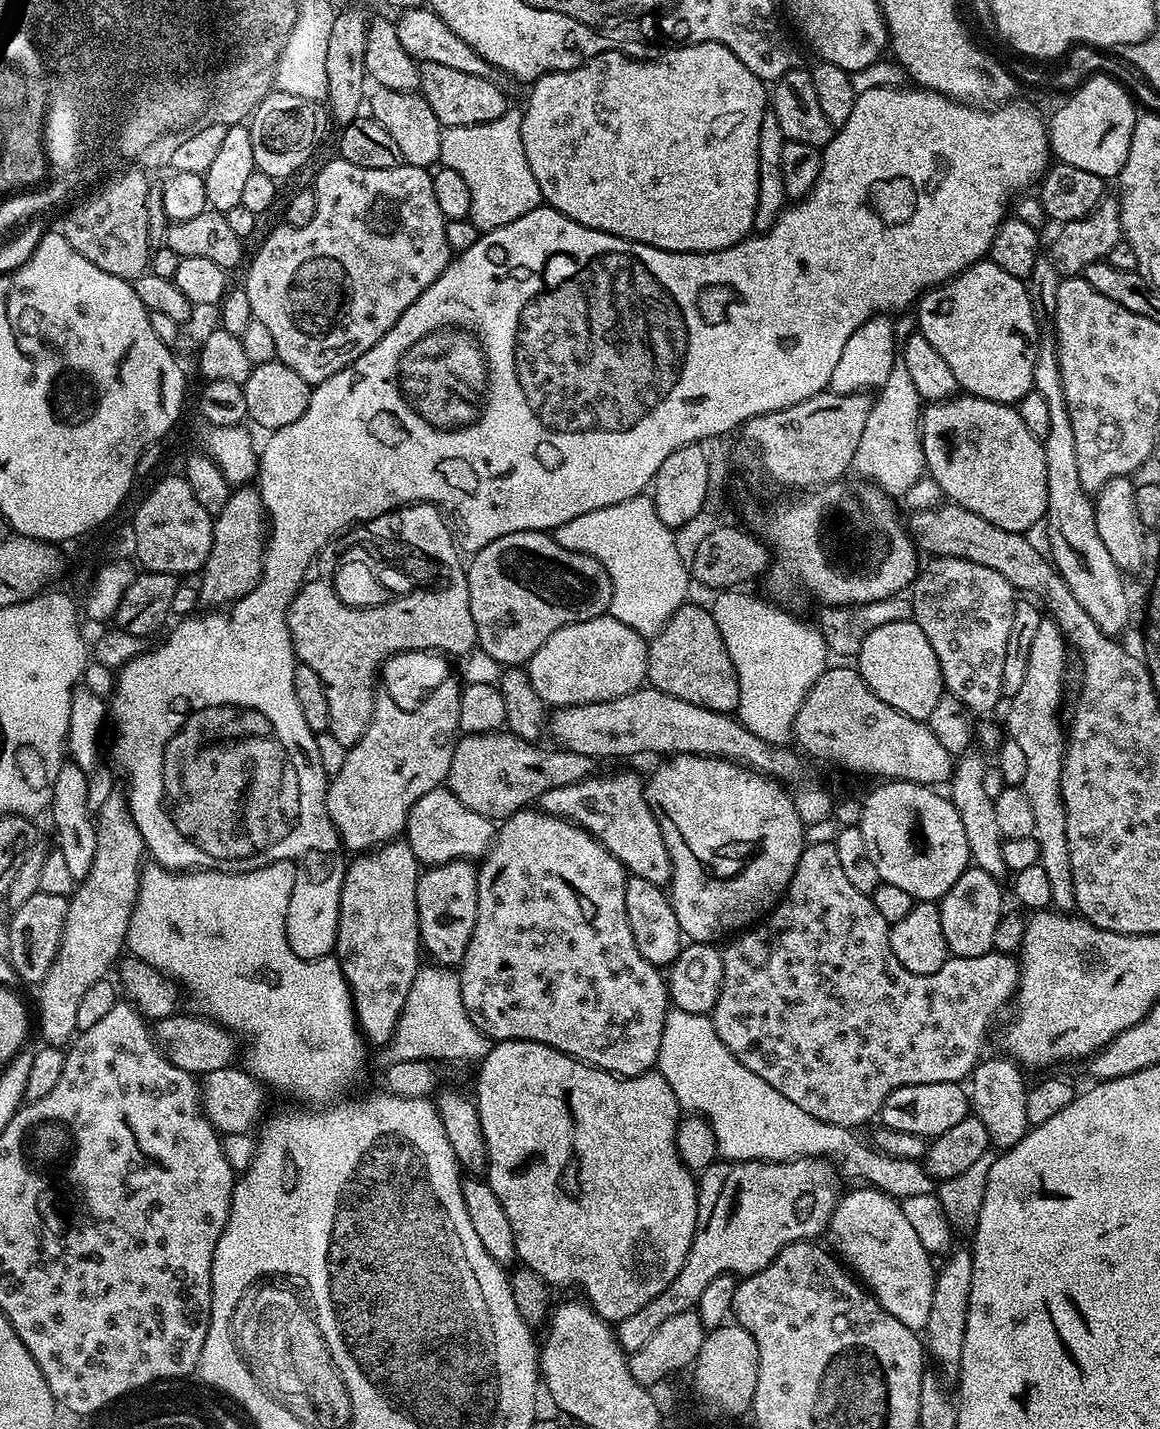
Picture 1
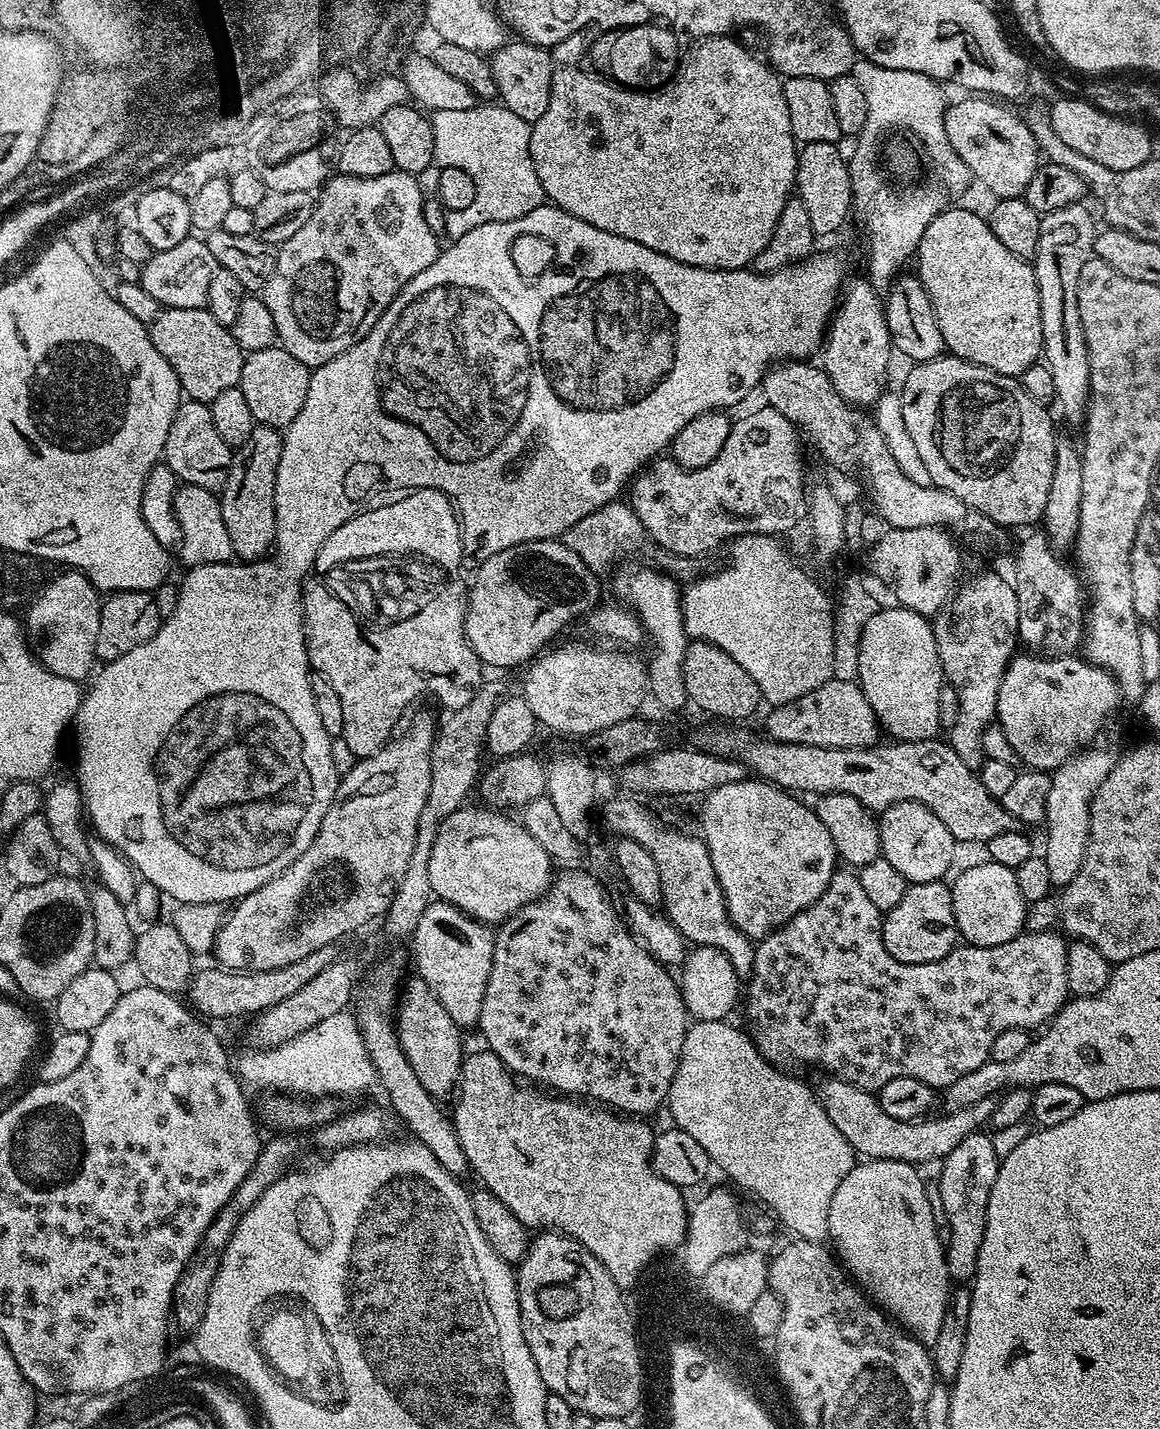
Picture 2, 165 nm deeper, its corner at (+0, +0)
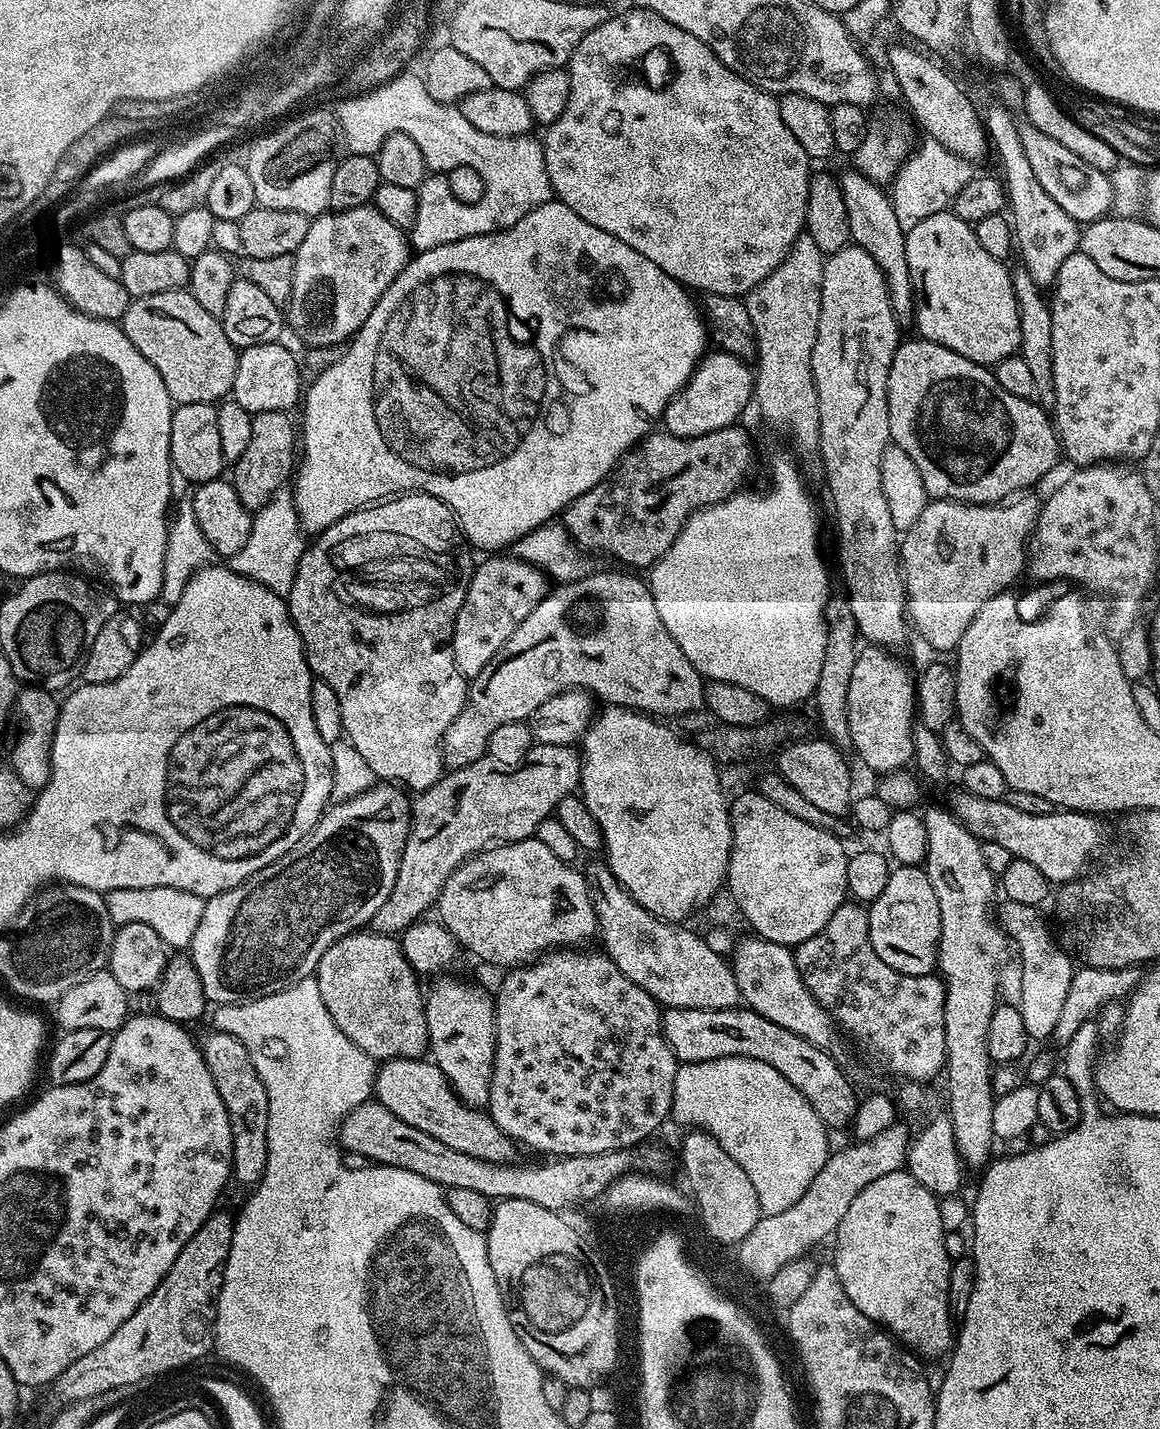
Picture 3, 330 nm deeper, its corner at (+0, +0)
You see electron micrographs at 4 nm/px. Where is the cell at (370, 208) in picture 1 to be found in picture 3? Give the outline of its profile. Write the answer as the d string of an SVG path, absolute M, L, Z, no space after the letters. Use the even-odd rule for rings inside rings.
M371 203L341 212L329 210L315 217L306 230L306 238L302 238L302 246L294 254L294 282L286 305L287 327L296 331L298 339L316 348L351 341L409 259L410 240L405 229L394 226Z

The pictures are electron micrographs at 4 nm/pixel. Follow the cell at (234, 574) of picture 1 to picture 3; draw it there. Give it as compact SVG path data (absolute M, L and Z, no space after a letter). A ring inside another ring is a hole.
M287 412L255 413L246 451L231 465L230 479L234 490L238 490L238 502L253 514L266 507L293 475L298 460L298 428L292 425L292 418Z

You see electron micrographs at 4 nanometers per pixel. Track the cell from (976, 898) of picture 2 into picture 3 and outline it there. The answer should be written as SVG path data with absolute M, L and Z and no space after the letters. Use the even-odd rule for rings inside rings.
M1004 900L998 908L998 923L1008 936L1009 941L1020 951L1020 980L1028 988L1041 988L1052 992L1052 1004L1028 1004L1020 1008L1022 1022L1026 1025L1026 1034L1033 1041L1048 1040L1054 1026L1058 1026L1058 1017L1066 1003L1066 993L1074 971L1074 960L1063 947L1056 945L1046 921L1040 917L1041 909L1037 906L1022 906L1022 902Z

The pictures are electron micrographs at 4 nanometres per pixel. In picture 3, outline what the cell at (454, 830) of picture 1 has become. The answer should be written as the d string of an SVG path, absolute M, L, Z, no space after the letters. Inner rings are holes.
M534 838L519 840L513 844L502 844L495 848L490 848L486 852L479 852L476 856L471 856L469 860L465 860L463 864L458 866L458 870L454 870L454 874L450 874L450 878L446 878L446 886L442 886L442 894L438 901L438 909L440 908L439 923L444 925L444 929L455 938L457 945L461 949L464 948L468 952L473 952L480 960L485 960L488 964L497 964L503 970L511 970L517 966L532 963L541 954L551 952L553 950L563 950L573 946L584 946L588 939L597 935L596 915L594 914L594 906L592 899L588 893L588 883L584 881L583 871L577 870L572 864L562 862L558 858L554 858L554 854L550 854L550 849L542 846L542 842L538 842Z

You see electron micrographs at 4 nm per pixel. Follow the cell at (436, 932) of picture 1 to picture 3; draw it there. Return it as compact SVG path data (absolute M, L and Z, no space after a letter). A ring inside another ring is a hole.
M440 980L427 993L424 1001L426 1026L428 1027L428 1047L431 1059L442 1070L463 1104L483 1109L490 1098L492 1067L496 1053L496 1009L491 995L488 996L476 984L467 984L464 980Z

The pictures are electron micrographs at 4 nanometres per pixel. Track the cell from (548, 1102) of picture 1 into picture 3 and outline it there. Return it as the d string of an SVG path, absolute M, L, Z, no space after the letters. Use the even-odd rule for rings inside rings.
M431 1059L383 1061L376 1070L374 1100L375 1103L386 1106L386 1110L390 1110L394 1118L402 1118L402 1122L430 1134L430 1138L438 1138L438 1142L446 1142L446 1146L462 1154L470 1154L474 1158L480 1158L491 1164L506 1164L517 1159L515 1156L518 1148L514 1141L493 1122L487 1111L463 1104L452 1089L451 1082Z

